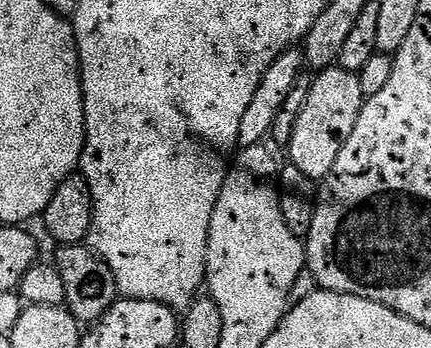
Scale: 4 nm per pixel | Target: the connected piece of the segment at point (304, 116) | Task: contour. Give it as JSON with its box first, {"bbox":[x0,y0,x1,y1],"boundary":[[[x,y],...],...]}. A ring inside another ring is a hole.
{"bbox":[290,68,364,180],"boundary":[[[341,68],[326,70],[310,86],[310,95],[290,130],[290,138],[294,147],[290,150],[290,158],[294,166],[306,178],[321,180],[332,168],[332,164],[342,151],[344,136],[352,132],[358,113],[362,110],[364,93],[362,82],[357,73]]]}

